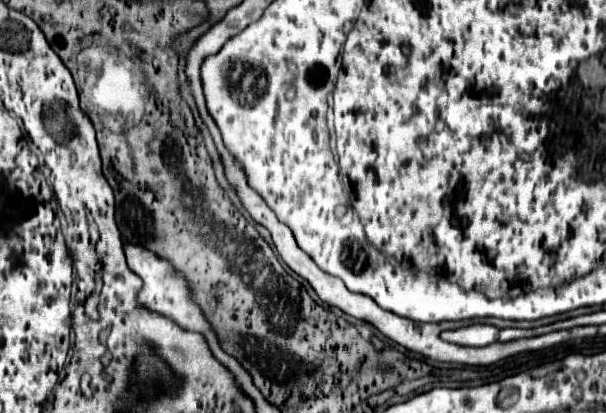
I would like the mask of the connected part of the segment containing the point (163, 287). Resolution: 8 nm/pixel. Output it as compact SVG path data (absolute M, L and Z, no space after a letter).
M124 245L124 251L126 251L128 267L144 281L142 289L138 291L138 297L136 297L138 307L158 313L162 317L168 317L170 321L180 325L180 329L190 329L194 333L202 333L206 329L206 319L204 319L202 311L198 309L198 305L190 299L190 291L188 291L186 281L182 277L178 277L178 273L174 273L172 265L168 261L154 257L152 251L142 249L140 245Z

